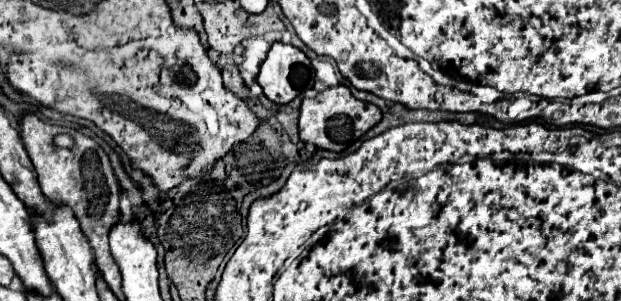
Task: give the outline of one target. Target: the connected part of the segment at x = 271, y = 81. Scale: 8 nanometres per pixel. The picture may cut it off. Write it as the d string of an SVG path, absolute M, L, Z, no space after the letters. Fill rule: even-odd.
M274 42L260 66L258 84L276 104L288 104L300 92L314 86L310 58L292 44Z

